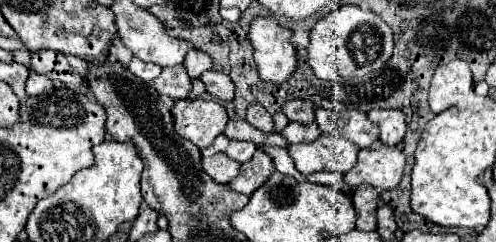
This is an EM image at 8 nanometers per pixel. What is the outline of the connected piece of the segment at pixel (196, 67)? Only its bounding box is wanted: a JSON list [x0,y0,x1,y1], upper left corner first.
[184,50,212,78]

